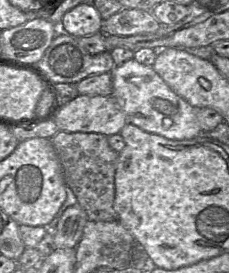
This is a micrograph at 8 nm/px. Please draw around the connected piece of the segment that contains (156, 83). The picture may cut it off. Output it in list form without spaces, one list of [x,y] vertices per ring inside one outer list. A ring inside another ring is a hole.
[[[132,58],[115,66],[110,73],[113,80],[112,96],[129,123],[171,140],[192,139],[204,133],[198,122],[198,109],[177,95],[152,66],[143,65]]]

